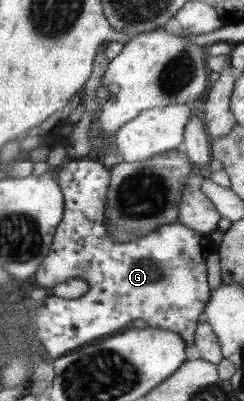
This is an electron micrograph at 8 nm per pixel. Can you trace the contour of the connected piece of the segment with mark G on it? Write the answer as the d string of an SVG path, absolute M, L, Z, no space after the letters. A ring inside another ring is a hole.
M90 156L82 159L69 159L60 167L57 180L65 195L65 214L52 244L50 255L35 273L32 283L37 287L52 289L71 279L85 279L89 284L88 293L80 299L64 299L50 295L44 304L34 312L37 336L43 345L43 355L47 360L71 354L78 347L92 343L94 339L110 337L120 333L118 329L130 327L134 319L146 321L146 325L156 329L169 329L179 333L187 345L195 345L197 329L204 318L211 300L207 259L210 254L219 251L210 239L184 223L164 225L145 236L136 236L121 242L111 232L106 219L108 194L111 191L111 170L101 159Z

